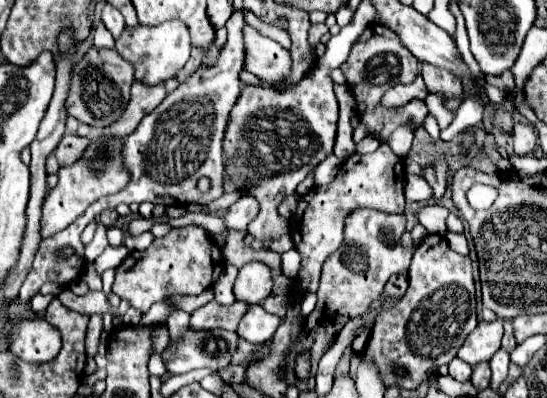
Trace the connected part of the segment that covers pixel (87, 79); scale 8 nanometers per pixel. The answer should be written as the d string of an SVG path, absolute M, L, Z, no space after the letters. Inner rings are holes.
M91 48L73 70L73 84L67 96L67 112L79 122L91 124L95 128L105 128L113 124L129 102L129 90L133 84L133 66L125 62L117 50Z

